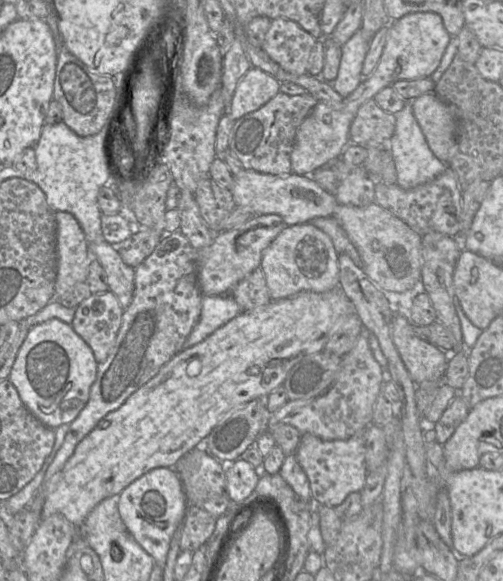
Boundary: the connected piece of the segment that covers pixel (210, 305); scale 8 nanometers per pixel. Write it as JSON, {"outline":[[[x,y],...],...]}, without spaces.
{"outline":[[[203,295],[199,320],[184,342],[183,349],[202,342],[240,313],[241,309],[232,295]]]}

